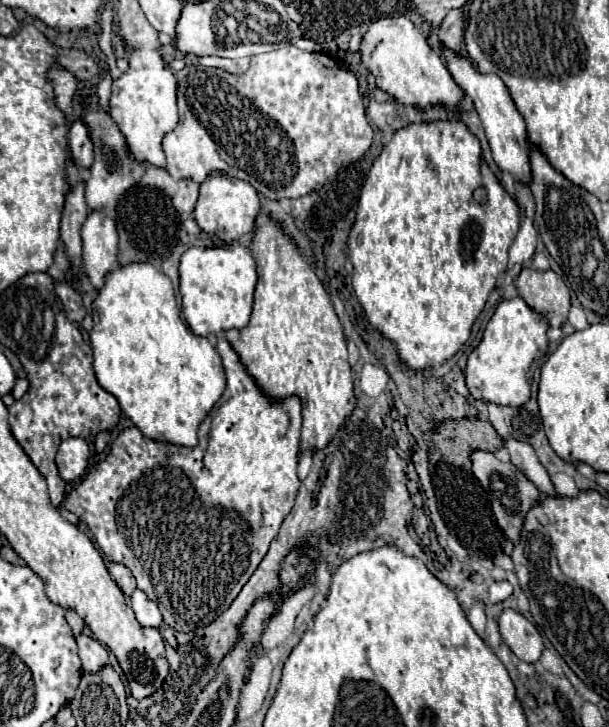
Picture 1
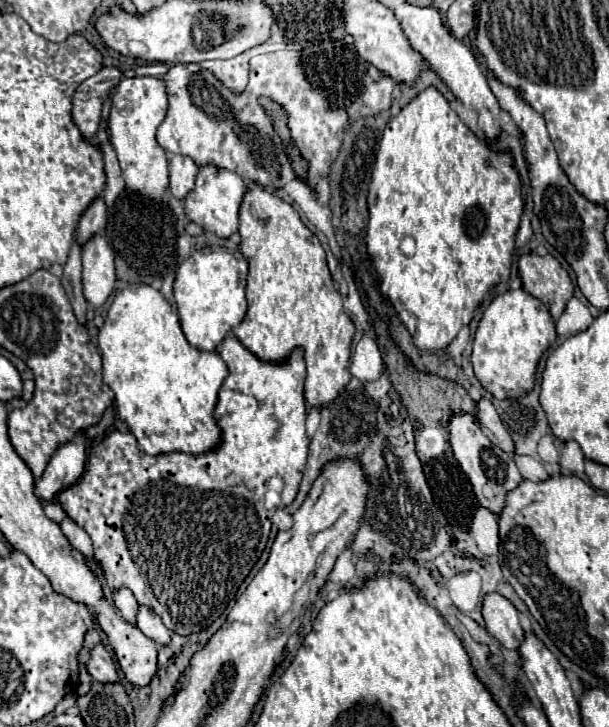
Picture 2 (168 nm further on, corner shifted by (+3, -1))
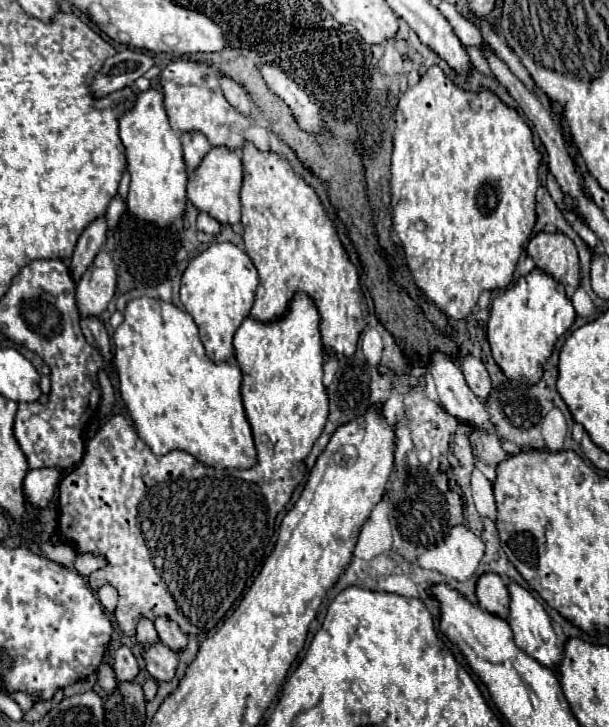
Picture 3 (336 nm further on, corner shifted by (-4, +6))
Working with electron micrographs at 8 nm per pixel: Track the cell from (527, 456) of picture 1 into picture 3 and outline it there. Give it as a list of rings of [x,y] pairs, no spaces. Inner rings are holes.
[[[463,356],[463,358],[459,358],[459,362],[461,362],[463,376],[465,376],[469,388],[473,390],[473,394],[477,398],[481,398],[483,402],[487,402],[487,398],[491,394],[491,380],[489,380],[489,374],[487,374],[483,362],[473,356]]]

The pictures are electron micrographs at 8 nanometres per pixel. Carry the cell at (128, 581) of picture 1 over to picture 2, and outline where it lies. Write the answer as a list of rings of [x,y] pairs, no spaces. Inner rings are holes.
[[[122,587],[122,589],[118,589],[118,591],[114,593],[114,605],[118,607],[118,611],[120,611],[120,615],[122,615],[124,621],[128,621],[128,623],[132,623],[132,625],[136,623],[138,603],[136,603],[134,595],[132,595],[126,587]]]

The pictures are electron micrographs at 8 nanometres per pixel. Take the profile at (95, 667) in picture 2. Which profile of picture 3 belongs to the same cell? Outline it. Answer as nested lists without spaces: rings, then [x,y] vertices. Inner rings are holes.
[[[121,646],[115,656],[113,656],[113,670],[117,680],[133,680],[139,674],[139,666],[135,656],[131,654],[131,650],[127,646]]]

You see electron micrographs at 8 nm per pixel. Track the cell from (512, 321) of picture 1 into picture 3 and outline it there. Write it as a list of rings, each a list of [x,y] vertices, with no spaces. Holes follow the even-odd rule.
[[[533,270],[529,276],[519,278],[511,288],[497,294],[491,302],[491,316],[487,322],[487,340],[491,344],[491,356],[509,380],[519,380],[523,384],[537,384],[543,376],[543,362],[551,356],[557,338],[575,322],[575,310],[571,300],[565,296],[563,286],[541,270]]]

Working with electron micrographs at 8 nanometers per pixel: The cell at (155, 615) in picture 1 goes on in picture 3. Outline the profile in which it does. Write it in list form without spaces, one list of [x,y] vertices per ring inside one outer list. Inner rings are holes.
[[[159,616],[155,618],[155,628],[157,628],[157,634],[159,634],[159,640],[163,644],[167,644],[171,650],[179,652],[179,650],[185,650],[187,646],[187,636],[181,632],[181,628],[167,616]]]

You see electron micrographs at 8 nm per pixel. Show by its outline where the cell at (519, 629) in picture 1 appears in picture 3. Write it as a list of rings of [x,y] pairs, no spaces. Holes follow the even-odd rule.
[[[483,574],[477,582],[477,598],[479,598],[479,608],[499,618],[507,618],[511,594],[501,576]]]

